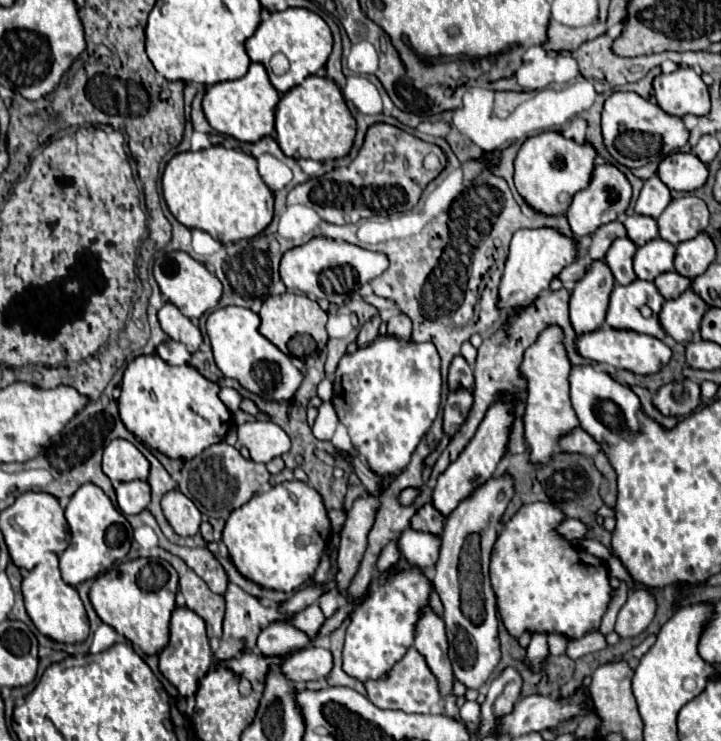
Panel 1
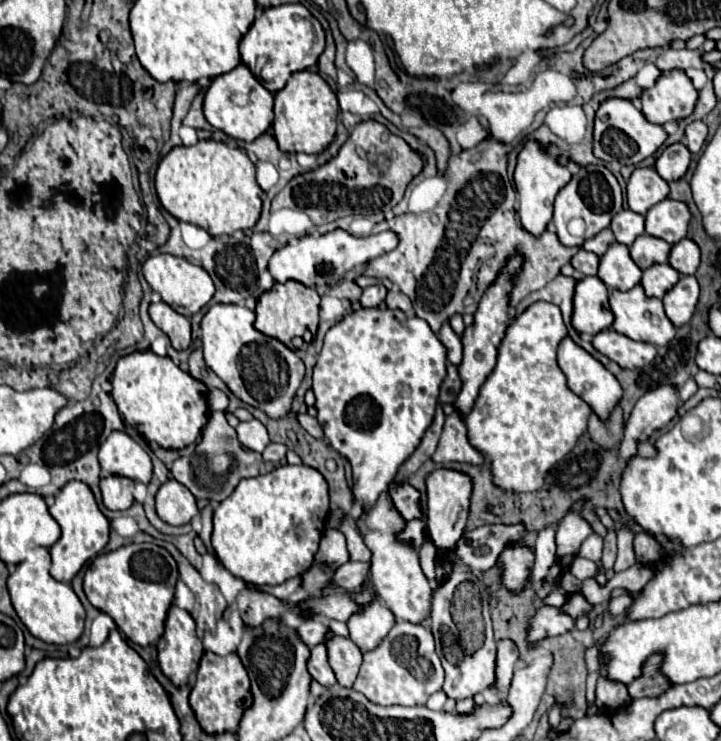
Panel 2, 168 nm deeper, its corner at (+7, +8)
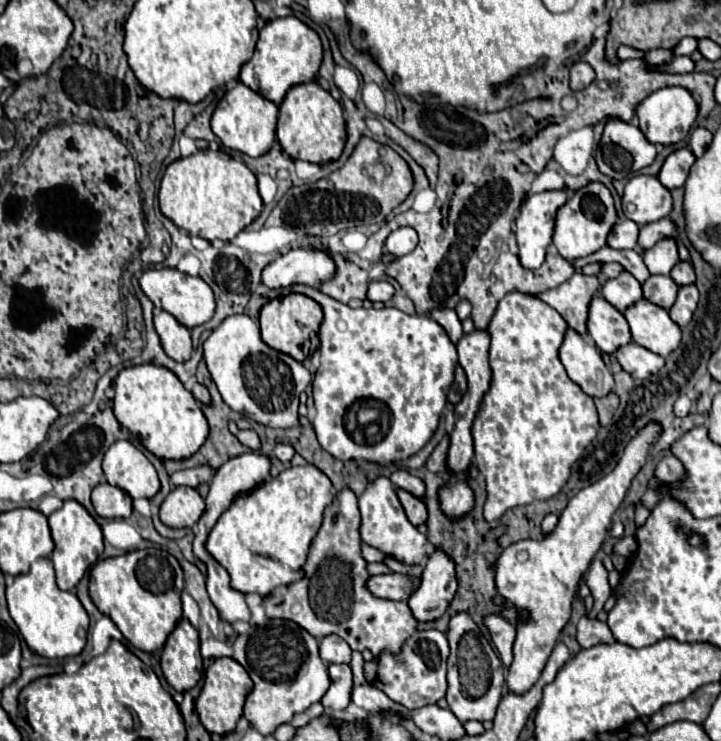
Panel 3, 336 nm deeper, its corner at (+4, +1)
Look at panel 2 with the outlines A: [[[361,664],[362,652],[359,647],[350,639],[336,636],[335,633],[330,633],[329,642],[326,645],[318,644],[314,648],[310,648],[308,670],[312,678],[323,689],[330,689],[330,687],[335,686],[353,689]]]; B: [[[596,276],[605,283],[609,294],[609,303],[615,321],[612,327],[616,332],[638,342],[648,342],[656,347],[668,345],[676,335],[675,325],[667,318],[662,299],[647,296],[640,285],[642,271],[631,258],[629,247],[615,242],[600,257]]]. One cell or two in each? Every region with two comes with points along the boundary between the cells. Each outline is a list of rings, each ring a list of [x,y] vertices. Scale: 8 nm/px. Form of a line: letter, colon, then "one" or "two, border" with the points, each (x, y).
A: two, border (326, 645), (328, 663), (335, 676), (337, 685)
B: two, border (639, 284), (637, 283), (624, 291), (619, 289), (609, 290)

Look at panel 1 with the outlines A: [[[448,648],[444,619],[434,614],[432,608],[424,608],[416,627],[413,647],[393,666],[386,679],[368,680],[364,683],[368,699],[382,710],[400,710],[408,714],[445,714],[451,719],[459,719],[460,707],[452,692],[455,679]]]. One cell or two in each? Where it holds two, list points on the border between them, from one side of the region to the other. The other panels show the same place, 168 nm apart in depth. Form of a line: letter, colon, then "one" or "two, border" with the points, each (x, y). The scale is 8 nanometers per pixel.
A: two, border (412, 647), (423, 657), (426, 666), (437, 682), (444, 713)

